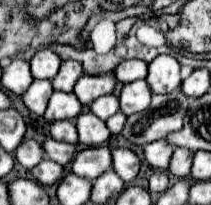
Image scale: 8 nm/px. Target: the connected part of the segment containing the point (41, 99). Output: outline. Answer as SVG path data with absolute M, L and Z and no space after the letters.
M35 79L31 83L31 87L27 89L27 93L23 95L23 101L25 101L25 105L29 107L31 113L43 115L45 109L47 109L51 93L53 93L53 87L51 87L49 79Z

